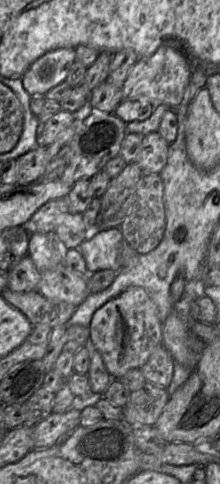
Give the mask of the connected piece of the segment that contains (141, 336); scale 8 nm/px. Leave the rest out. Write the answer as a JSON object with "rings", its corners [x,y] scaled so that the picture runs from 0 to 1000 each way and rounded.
{"rings":[[[586,593],[523,616],[482,624],[423,651],[405,671],[409,719],[436,721],[514,783],[541,783],[577,767],[641,760],[695,725],[736,713],[736,665],[709,632],[645,593]]]}

